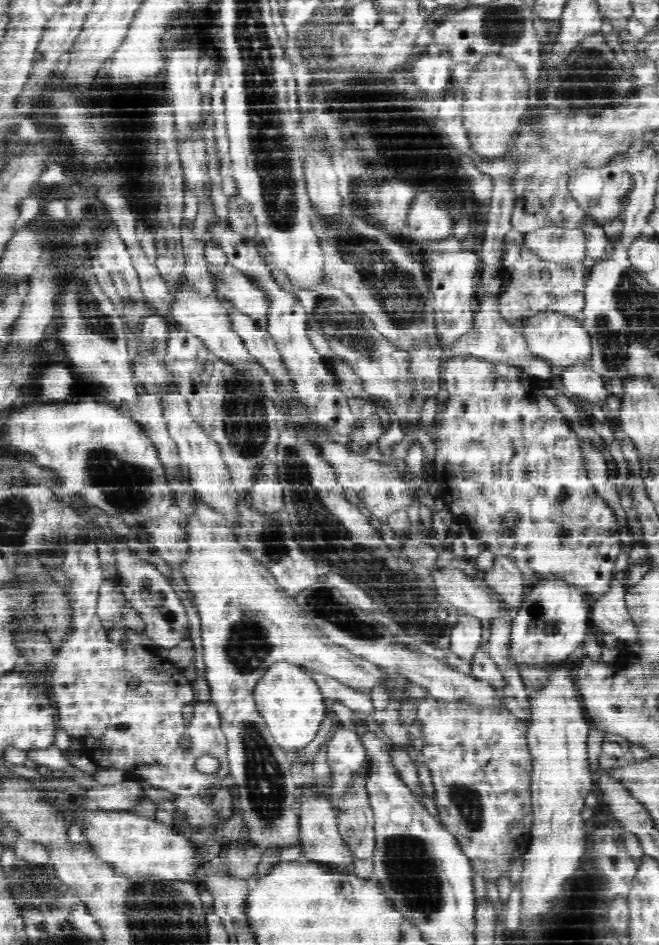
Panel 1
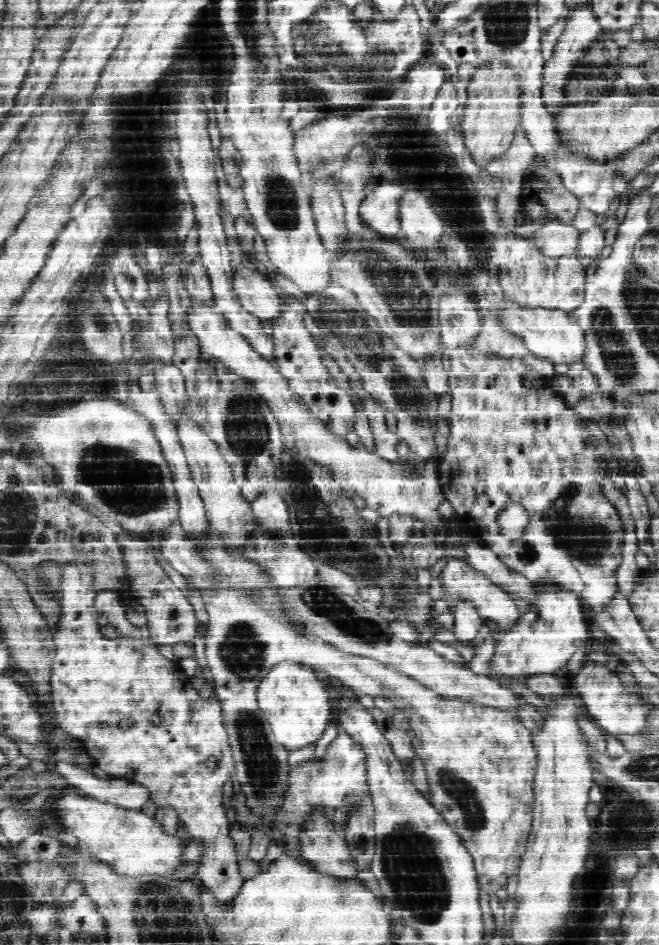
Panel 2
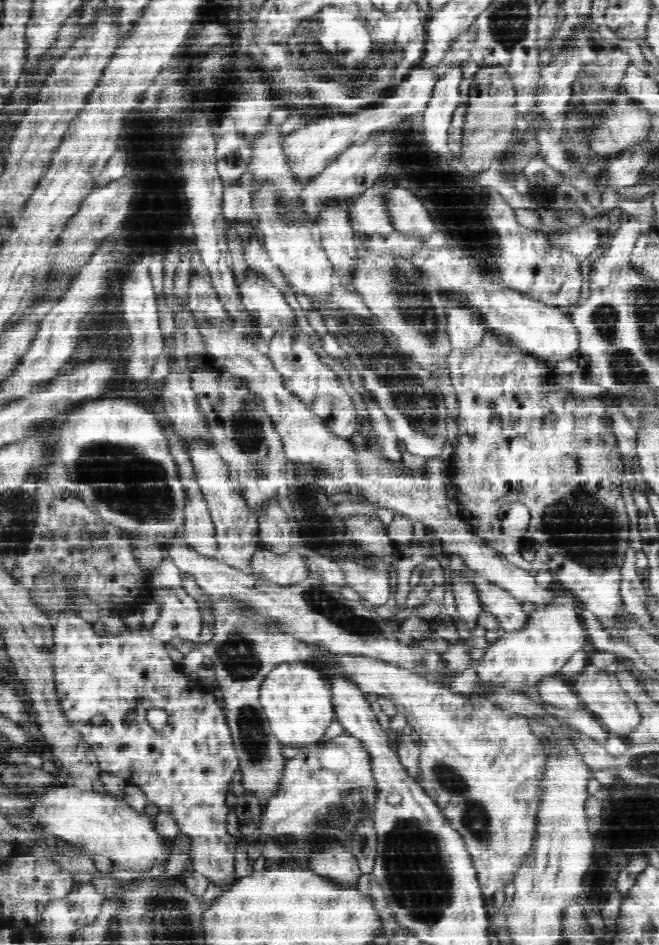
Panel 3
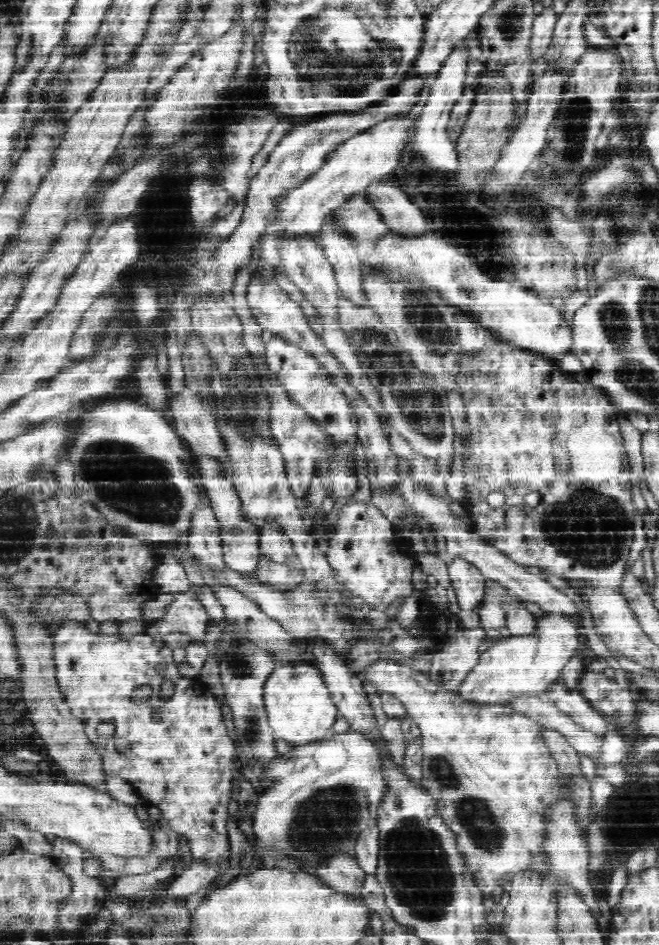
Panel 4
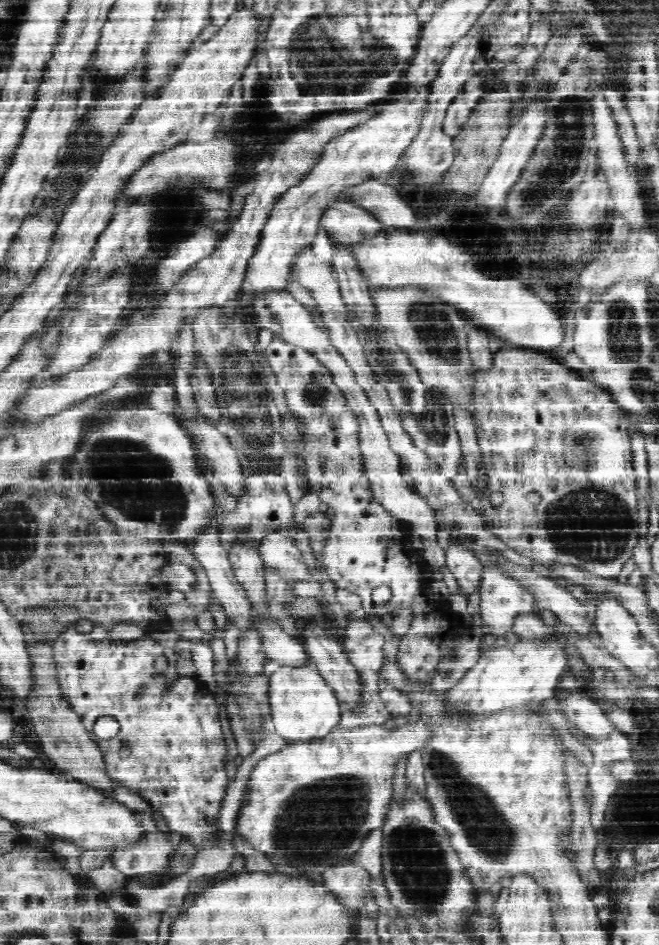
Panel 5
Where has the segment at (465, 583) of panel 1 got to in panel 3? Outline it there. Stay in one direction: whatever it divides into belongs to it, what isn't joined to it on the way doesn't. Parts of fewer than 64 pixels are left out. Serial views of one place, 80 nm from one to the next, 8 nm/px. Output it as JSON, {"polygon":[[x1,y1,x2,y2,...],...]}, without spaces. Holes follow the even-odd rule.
{"polygon":[[458,557,451,558,447,572,451,573,451,570,465,570,470,577,474,577,480,591,483,610,496,615,506,633,520,632,530,626,532,614,524,611,523,603,511,596,508,591,478,577,474,571,467,569]]}

